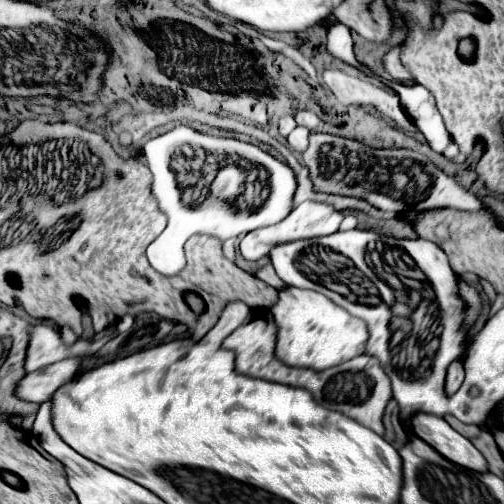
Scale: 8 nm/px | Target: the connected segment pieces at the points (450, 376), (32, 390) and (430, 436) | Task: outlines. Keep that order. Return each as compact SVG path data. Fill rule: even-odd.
M454 361L447 370L445 392L454 394L461 386L465 378L465 371L461 361Z
M65 358L61 362L43 366L31 374L25 374L19 384L15 386L15 396L25 402L43 404L51 400L51 392L59 388L59 384L65 384L71 380L79 370L79 358Z
M413 414L411 428L417 438L427 442L447 460L473 470L473 472L487 472L487 462L481 452L459 432L455 432L441 416L435 414Z

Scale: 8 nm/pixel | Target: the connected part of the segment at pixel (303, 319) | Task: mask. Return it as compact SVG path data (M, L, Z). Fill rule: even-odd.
M287 286L279 292L279 300L271 308L271 314L279 328L275 356L287 366L327 370L365 352L367 328L363 320L343 312L343 308L331 304L331 300L323 298L319 292Z

